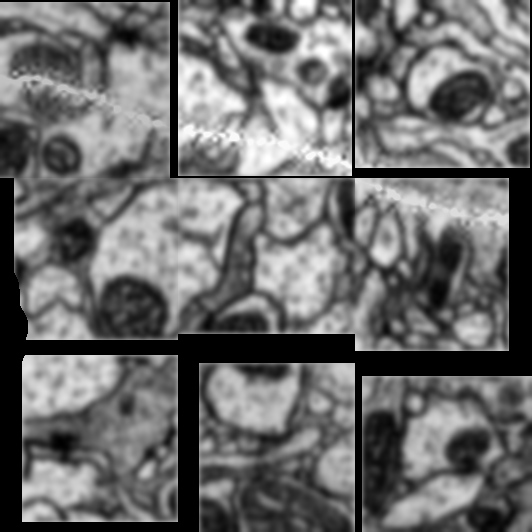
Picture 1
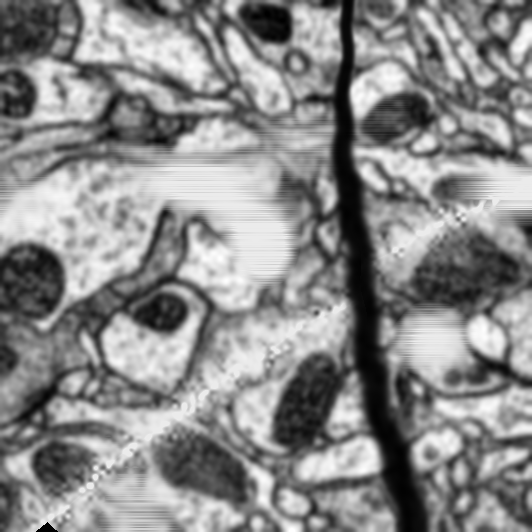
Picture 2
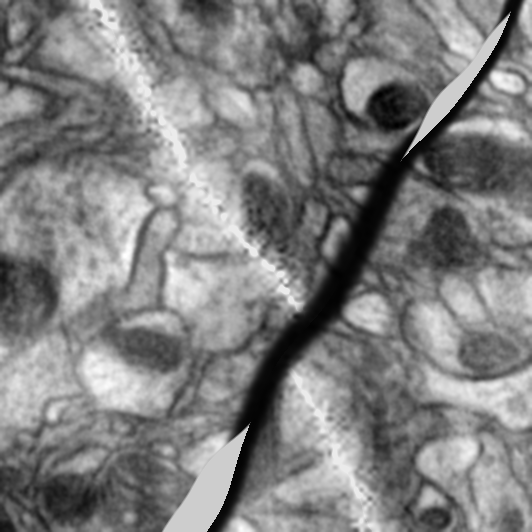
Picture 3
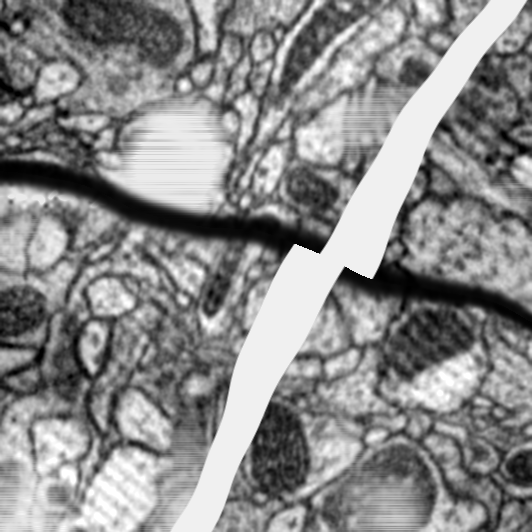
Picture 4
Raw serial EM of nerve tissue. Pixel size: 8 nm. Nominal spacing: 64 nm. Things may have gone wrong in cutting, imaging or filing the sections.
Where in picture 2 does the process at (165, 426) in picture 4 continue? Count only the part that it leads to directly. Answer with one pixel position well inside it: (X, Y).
(365, 456)

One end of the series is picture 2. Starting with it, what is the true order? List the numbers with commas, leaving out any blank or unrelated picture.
2, 1, 3, 4

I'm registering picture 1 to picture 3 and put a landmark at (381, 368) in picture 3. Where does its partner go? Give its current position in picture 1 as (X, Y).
(515, 403)

